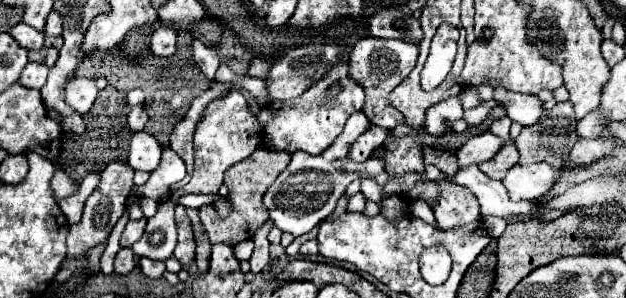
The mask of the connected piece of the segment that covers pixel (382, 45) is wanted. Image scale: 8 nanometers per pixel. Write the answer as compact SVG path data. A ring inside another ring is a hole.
M365 36L355 44L355 48L351 50L351 78L359 80L359 84L365 88L367 98L363 112L373 124L393 130L397 124L403 122L403 116L399 116L399 112L389 104L389 94L413 70L415 62L417 62L417 46L407 40L385 40Z

